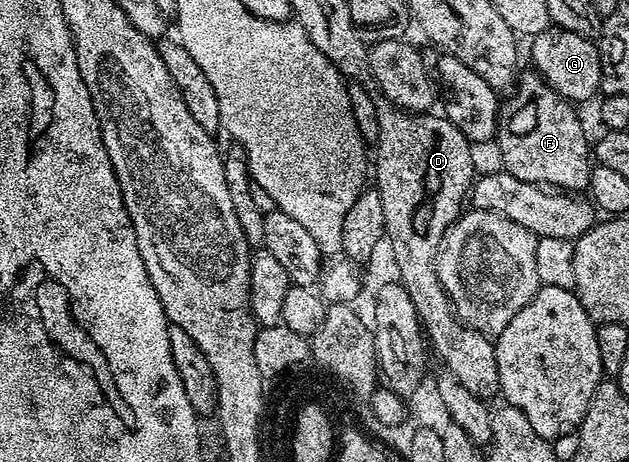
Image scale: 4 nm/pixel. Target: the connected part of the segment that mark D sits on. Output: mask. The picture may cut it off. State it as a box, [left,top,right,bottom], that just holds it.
[374,95,500,399]

